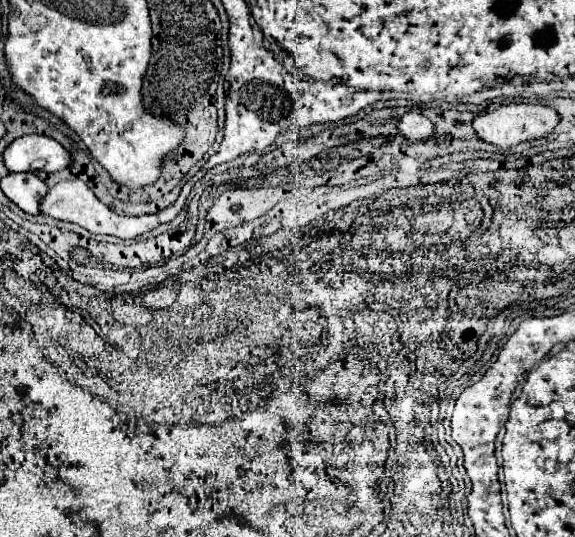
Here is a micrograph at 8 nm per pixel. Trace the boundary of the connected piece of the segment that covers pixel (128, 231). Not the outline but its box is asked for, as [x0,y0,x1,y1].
[41,180,183,240]

